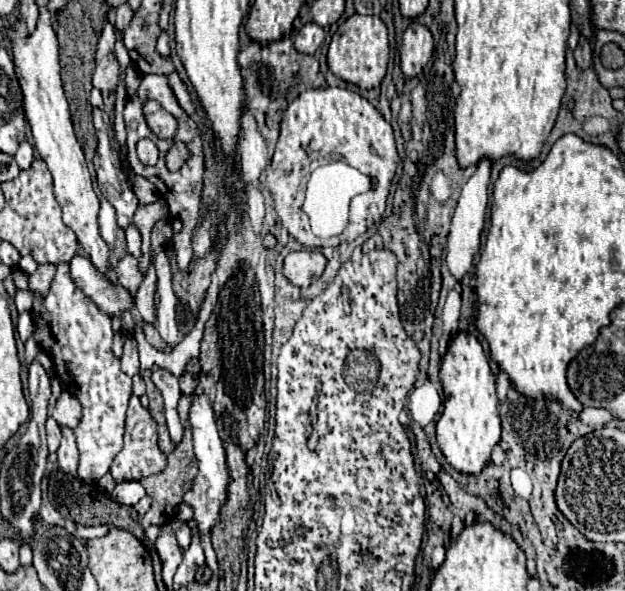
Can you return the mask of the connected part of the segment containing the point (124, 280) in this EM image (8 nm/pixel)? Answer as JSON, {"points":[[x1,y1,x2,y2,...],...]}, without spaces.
{"points":[[126,255,118,265,116,265,116,275,118,275,118,283,124,285,126,289,130,289,132,293,136,293,136,289,142,283,142,273,138,269,138,261,132,255]]}

